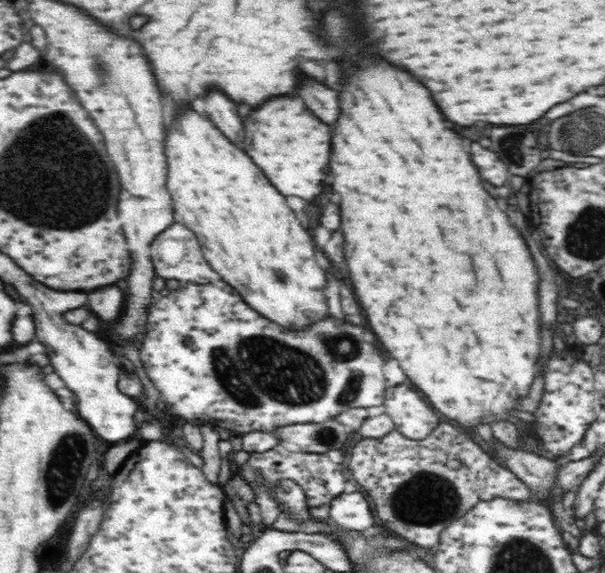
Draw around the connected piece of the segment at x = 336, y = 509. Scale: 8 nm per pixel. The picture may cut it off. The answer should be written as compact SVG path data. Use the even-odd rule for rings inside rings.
M344 492L332 498L329 504L329 514L332 522L336 526L354 530L354 532L363 532L363 530L373 528L373 516L369 502L363 493Z

